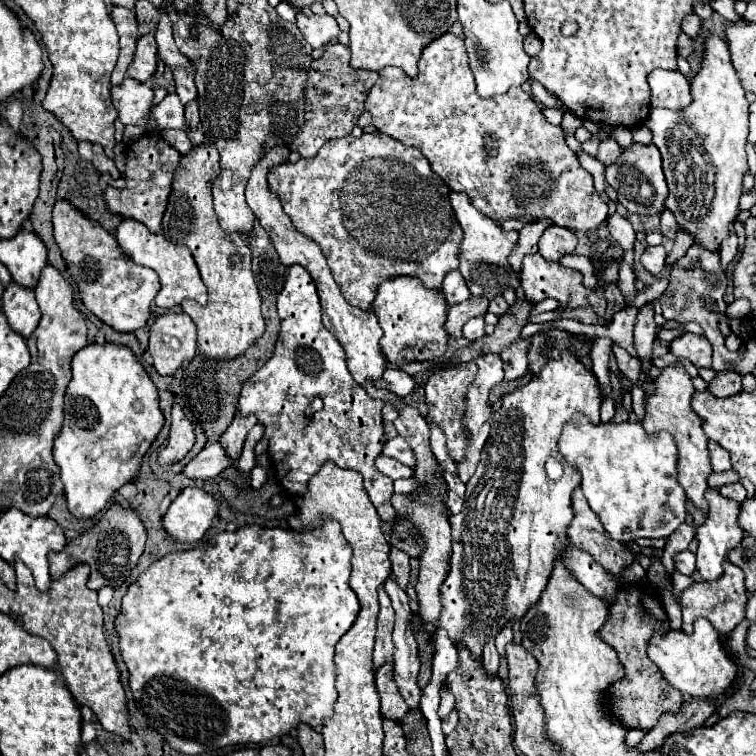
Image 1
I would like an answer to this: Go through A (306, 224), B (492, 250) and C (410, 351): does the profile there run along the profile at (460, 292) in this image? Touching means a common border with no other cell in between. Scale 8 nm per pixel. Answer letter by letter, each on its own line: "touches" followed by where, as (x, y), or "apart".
A: touches (444, 277)
B: touches (465, 282)
C: touches (444, 297)

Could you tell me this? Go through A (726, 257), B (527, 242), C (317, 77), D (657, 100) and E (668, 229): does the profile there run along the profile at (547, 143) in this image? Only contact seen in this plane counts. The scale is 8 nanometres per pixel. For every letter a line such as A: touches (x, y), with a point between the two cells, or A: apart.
A: apart
B: touches (538, 219)
C: touches (369, 90)
D: apart
E: apart

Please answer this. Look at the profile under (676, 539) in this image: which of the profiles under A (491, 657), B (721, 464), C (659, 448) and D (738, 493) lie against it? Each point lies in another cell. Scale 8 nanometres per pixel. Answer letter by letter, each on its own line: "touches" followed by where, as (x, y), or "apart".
A: apart
B: apart
C: touches (676, 529)
D: apart

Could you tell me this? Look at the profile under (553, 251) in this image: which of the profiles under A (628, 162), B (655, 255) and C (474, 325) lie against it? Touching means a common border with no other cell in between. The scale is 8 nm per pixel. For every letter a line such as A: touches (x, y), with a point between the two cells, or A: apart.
A: apart
B: apart
C: apart

